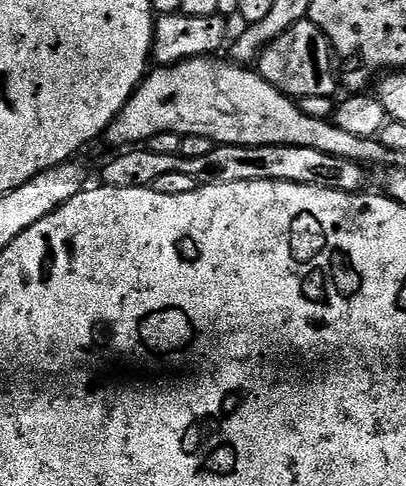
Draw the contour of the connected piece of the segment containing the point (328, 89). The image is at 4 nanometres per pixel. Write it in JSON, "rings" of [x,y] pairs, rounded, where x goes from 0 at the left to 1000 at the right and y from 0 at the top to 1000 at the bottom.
{"rings":[[[759,37],[727,45],[727,53],[663,88],[633,117],[628,140],[660,173],[677,177],[677,185],[734,210],[771,206],[778,198],[810,198],[835,181],[820,101],[800,72]]]}

